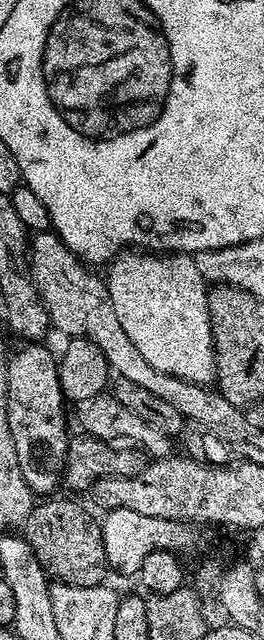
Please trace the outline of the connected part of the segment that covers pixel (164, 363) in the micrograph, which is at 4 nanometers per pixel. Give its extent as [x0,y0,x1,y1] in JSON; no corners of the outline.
[105,250,218,386]

